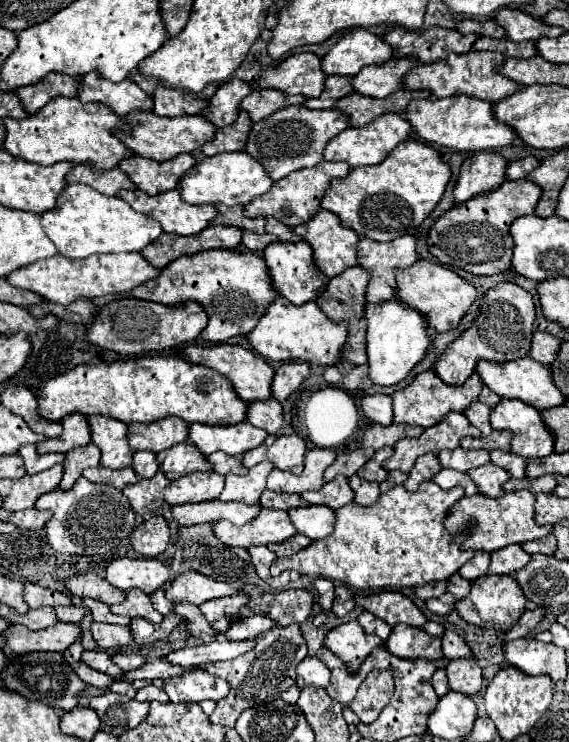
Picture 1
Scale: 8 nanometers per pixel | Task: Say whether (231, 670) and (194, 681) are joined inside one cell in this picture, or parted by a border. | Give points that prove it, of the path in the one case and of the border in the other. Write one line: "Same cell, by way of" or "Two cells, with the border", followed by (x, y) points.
Two cells, with the border (200, 667), (209, 672), (209, 674), (225, 679), (229, 683), (229, 695), (216, 703)

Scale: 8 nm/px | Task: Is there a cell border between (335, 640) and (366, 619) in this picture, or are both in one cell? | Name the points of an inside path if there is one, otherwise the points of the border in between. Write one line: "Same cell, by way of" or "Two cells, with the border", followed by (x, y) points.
Two cells, with the border (357, 619), (367, 634), (378, 636), (384, 643)

